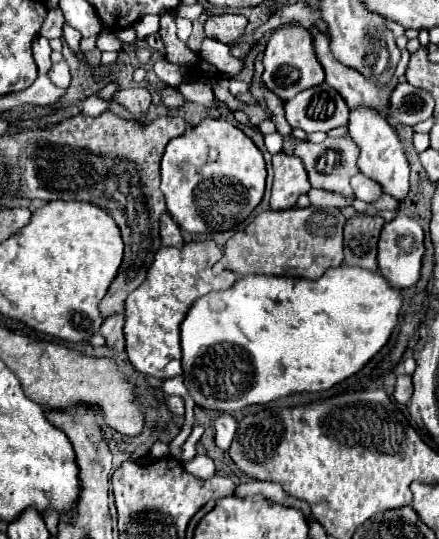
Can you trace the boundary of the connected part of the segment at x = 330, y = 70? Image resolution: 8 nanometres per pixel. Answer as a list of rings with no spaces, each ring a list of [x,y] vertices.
[[[310,28],[310,32],[314,32],[314,44],[316,44],[318,60],[322,60],[322,66],[324,66],[324,72],[326,72],[326,82],[328,82],[334,90],[338,90],[338,94],[344,98],[344,102],[348,104],[348,108],[350,108],[350,110],[356,110],[358,106],[366,106],[366,108],[370,108],[370,110],[374,110],[374,112],[378,112],[378,114],[382,114],[382,116],[388,118],[390,94],[394,92],[394,88],[396,88],[396,84],[398,84],[398,78],[400,78],[400,76],[406,72],[406,68],[408,68],[408,60],[410,60],[408,50],[402,50],[402,58],[400,58],[400,62],[398,62],[398,68],[396,68],[396,74],[394,74],[392,82],[386,84],[386,86],[378,86],[378,84],[374,84],[374,80],[366,80],[366,78],[362,78],[358,72],[354,72],[352,68],[346,68],[344,64],[338,64],[338,60],[334,60],[332,52],[330,52],[330,44],[328,44],[326,36],[324,36],[322,32],[314,30],[314,28]]]

